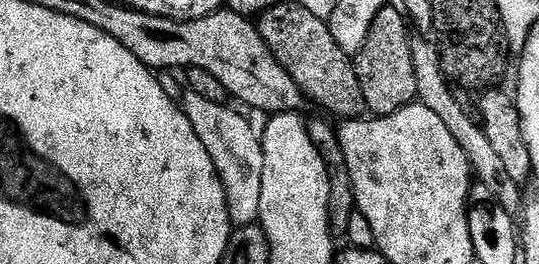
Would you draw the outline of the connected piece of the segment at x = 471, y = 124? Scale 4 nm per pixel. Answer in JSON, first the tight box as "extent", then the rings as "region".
{"extent":[409,38,519,206],"region":[[[417,38],[409,45],[411,52],[411,58],[413,59],[413,66],[415,72],[415,78],[417,79],[417,100],[420,103],[427,106],[427,110],[435,110],[435,114],[439,116],[440,121],[443,122],[443,126],[447,126],[447,130],[451,132],[452,137],[455,138],[455,142],[459,142],[459,146],[463,146],[463,150],[467,154],[469,159],[469,167],[472,175],[477,176],[486,184],[487,187],[493,188],[493,192],[498,196],[500,203],[505,206],[509,204],[516,205],[517,192],[519,192],[518,185],[513,184],[511,181],[507,181],[501,176],[498,157],[494,153],[489,142],[487,142],[487,136],[485,136],[483,129],[481,129],[478,121],[468,116],[467,113],[461,109],[459,101],[453,97],[450,83],[445,78],[445,72],[441,69],[441,53],[436,43],[427,41],[425,38]]]}

